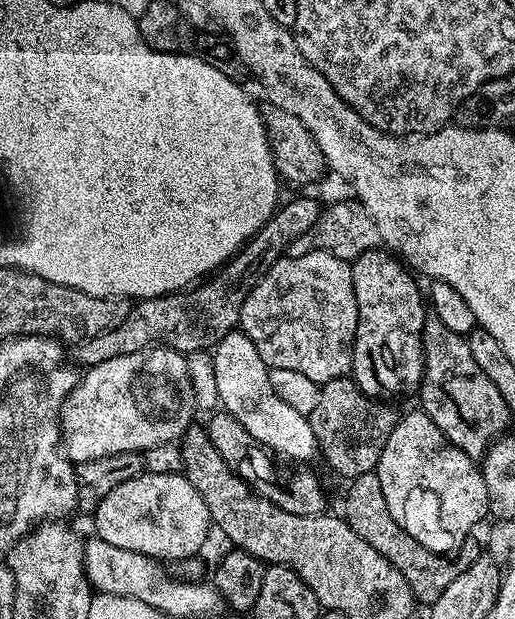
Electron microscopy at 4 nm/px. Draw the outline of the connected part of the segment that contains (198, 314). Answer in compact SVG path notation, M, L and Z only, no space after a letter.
M297 196L286 204L284 201L270 220L241 247L240 252L228 264L221 265L215 274L188 290L136 301L130 307L127 318L123 318L115 330L107 330L103 334L95 334L89 340L80 341L74 347L77 348L74 352L72 349L72 359L78 365L85 364L84 367L90 369L99 366L99 362L111 362L111 358L135 354L154 346L174 348L182 354L212 349L240 325L247 294L251 294L263 274L267 274L267 270L271 270L271 266L275 266L275 262L288 253L295 238L315 227L322 211L322 205L317 205L309 196Z

